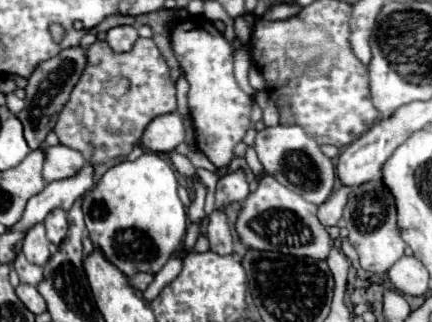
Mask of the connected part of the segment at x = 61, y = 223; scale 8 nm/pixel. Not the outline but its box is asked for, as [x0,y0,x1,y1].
[43,209,67,245]

